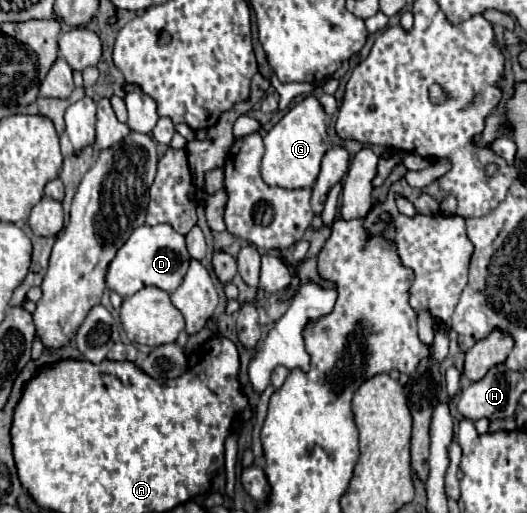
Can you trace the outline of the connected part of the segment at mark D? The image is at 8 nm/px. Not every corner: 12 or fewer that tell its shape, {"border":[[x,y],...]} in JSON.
{"border":[[140,225],[106,283],[122,297],[146,285],[172,293],[190,265],[170,225]]}

